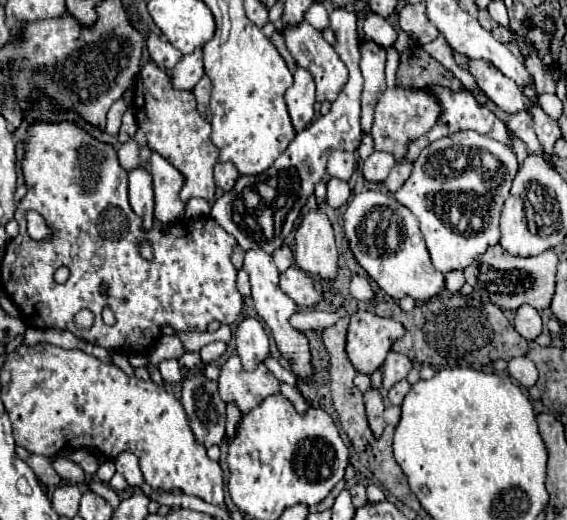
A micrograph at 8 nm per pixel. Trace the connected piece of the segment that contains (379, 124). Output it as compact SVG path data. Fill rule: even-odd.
M402 86L386 88L378 98L376 112L374 112L374 124L370 132L374 140L374 150L390 152L396 158L396 162L402 162L406 158L408 144L424 136L436 124L436 120L440 118L440 112L442 108L438 100L426 88L402 88Z

